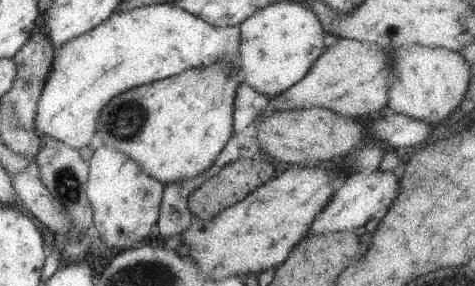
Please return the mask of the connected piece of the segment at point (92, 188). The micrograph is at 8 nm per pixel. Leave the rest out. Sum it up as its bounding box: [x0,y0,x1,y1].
[86,145,163,249]

